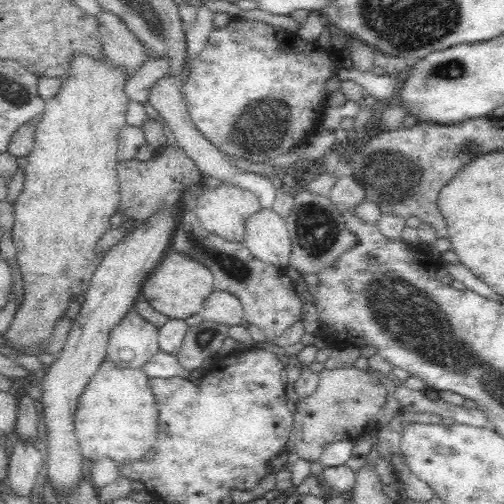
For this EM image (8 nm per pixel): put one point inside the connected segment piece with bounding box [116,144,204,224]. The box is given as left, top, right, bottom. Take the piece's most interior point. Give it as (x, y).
(145, 186)

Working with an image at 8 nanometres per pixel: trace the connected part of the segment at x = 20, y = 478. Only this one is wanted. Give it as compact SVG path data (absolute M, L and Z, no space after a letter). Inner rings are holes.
M19 438L12 448L7 466L7 480L11 494L31 496L37 490L36 476L43 468L43 451L36 448L33 442Z

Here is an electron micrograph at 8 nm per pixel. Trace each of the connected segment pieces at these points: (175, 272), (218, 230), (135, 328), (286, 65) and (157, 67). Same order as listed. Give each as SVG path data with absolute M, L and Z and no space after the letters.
M169 250L143 282L140 294L141 299L148 301L160 314L168 318L186 319L199 312L214 289L213 274L209 268L184 253Z
M232 182L214 183L196 200L195 215L208 232L226 240L242 241L248 218L262 209L260 199L248 189L240 189Z
M132 306L128 312L126 312L126 316L120 320L120 324L117 324L111 330L106 359L122 368L142 369L142 366L144 366L156 352L161 351L158 336L158 329L147 320L144 320L135 311L135 307Z
M232 18L226 26L214 29L209 34L206 46L198 54L198 57L190 63L190 74L188 74L185 81L180 83L180 88L186 107L188 107L188 115L192 119L194 127L204 136L204 139L219 147L228 158L235 156L240 158L242 156L242 158L253 163L263 162L267 164L268 161L278 158L282 154L288 154L290 151L303 148L308 143L309 137L316 132L317 127L322 126L322 114L324 114L323 110L328 108L328 95L330 94L325 87L325 83L334 77L336 68L340 68L347 63L346 53L336 47L334 49L325 49L317 41L306 41L296 34L288 35L283 31L275 30L272 25L264 23L264 21Z
M149 57L147 62L139 69L133 78L128 79L124 93L130 101L140 104L148 102L150 88L162 78L162 75L170 71L170 60L168 57Z

